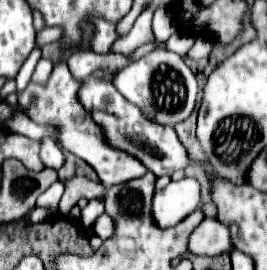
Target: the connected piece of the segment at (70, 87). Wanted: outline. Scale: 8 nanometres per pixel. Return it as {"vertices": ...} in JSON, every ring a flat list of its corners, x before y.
{"vertices":[[57,62,47,86,29,84,23,92,19,92,17,98,19,98,19,104,27,108,27,114,31,120,35,120,37,124,53,124,57,128,57,142,65,150,69,150,75,156,79,156,81,160,85,160,97,172,97,176,105,188,111,188,115,184,123,184,133,178,141,178,147,172,147,168,135,156,131,156,123,150,111,148,107,144,107,140,103,138,105,134,99,128,99,124,93,122,93,118,85,110,85,106,77,102,79,88,81,88,81,82,71,76,67,64]]}

